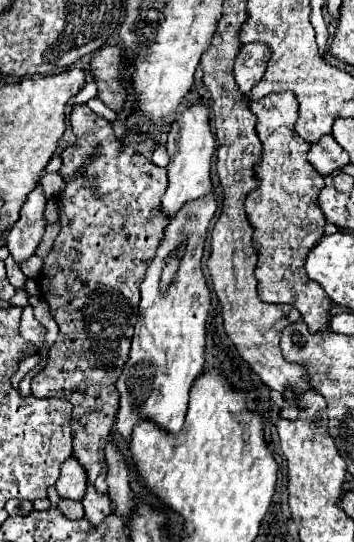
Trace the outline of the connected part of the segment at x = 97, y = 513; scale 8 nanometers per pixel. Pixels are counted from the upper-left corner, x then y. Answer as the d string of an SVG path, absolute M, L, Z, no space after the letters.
M88 484L86 486L86 494L82 498L82 504L84 504L84 512L86 512L88 522L100 524L108 514L112 514L114 512L114 506L110 502L112 500L110 500L108 494L102 494L92 484Z

